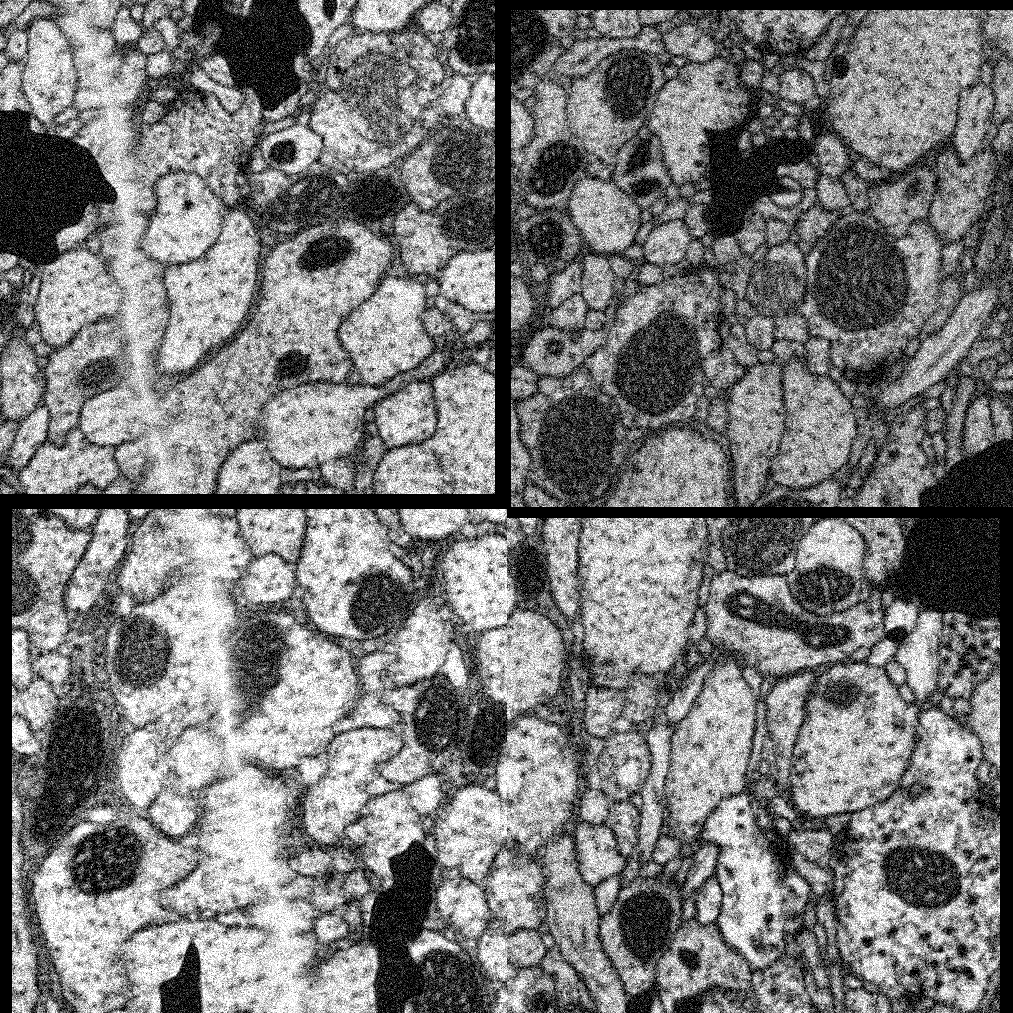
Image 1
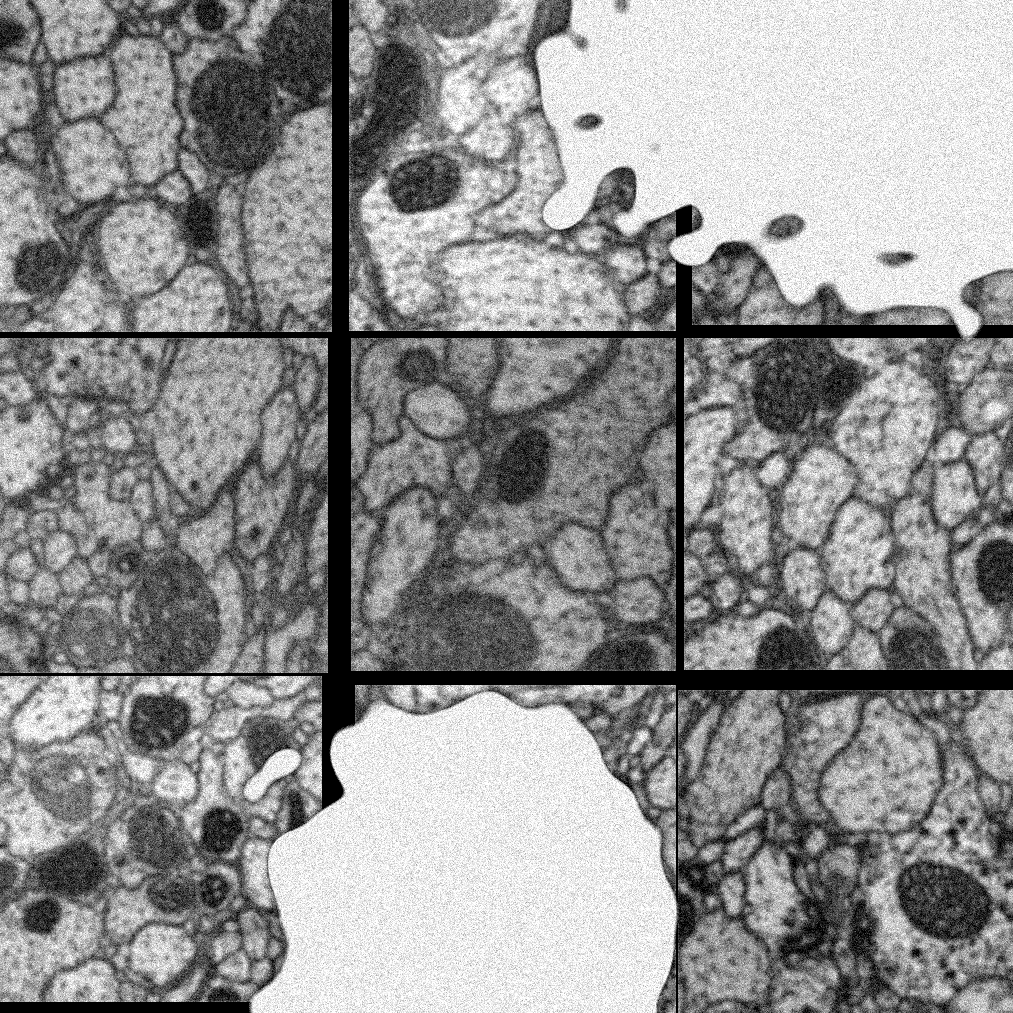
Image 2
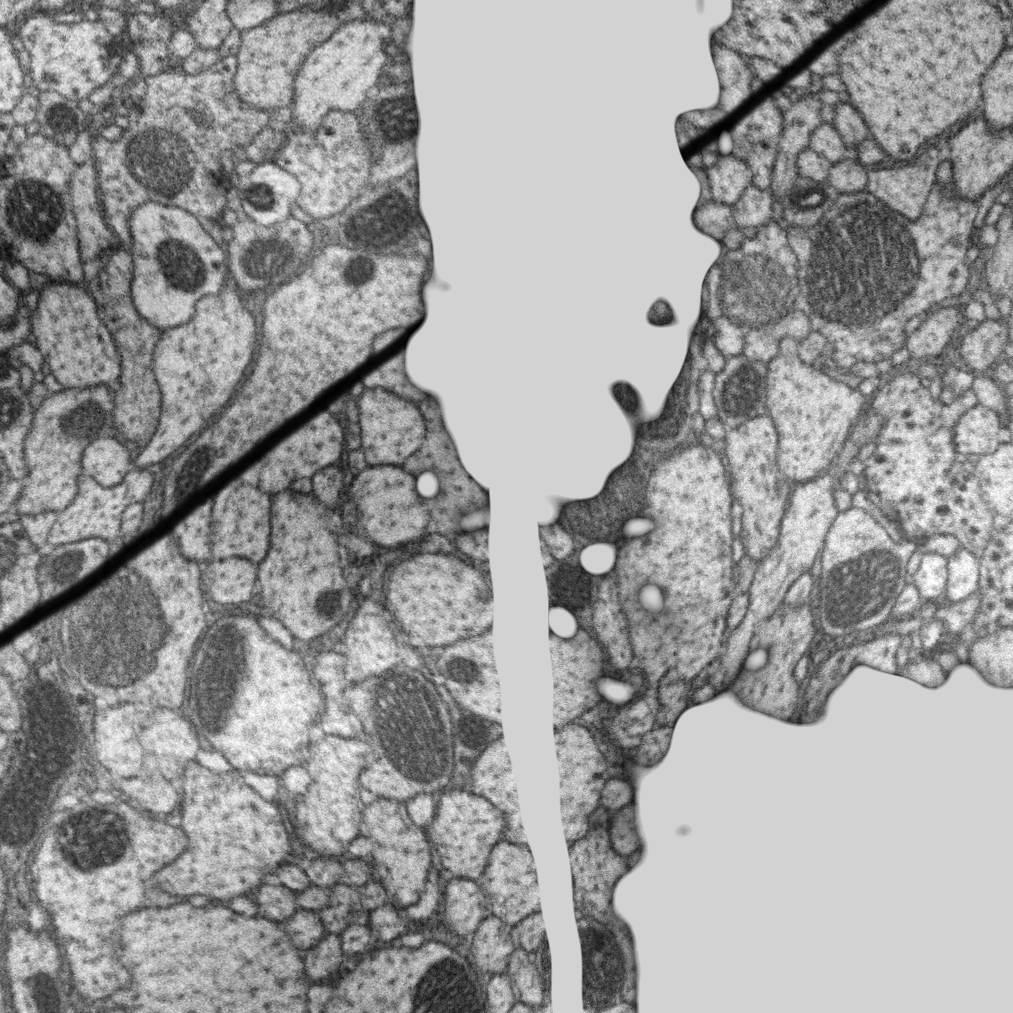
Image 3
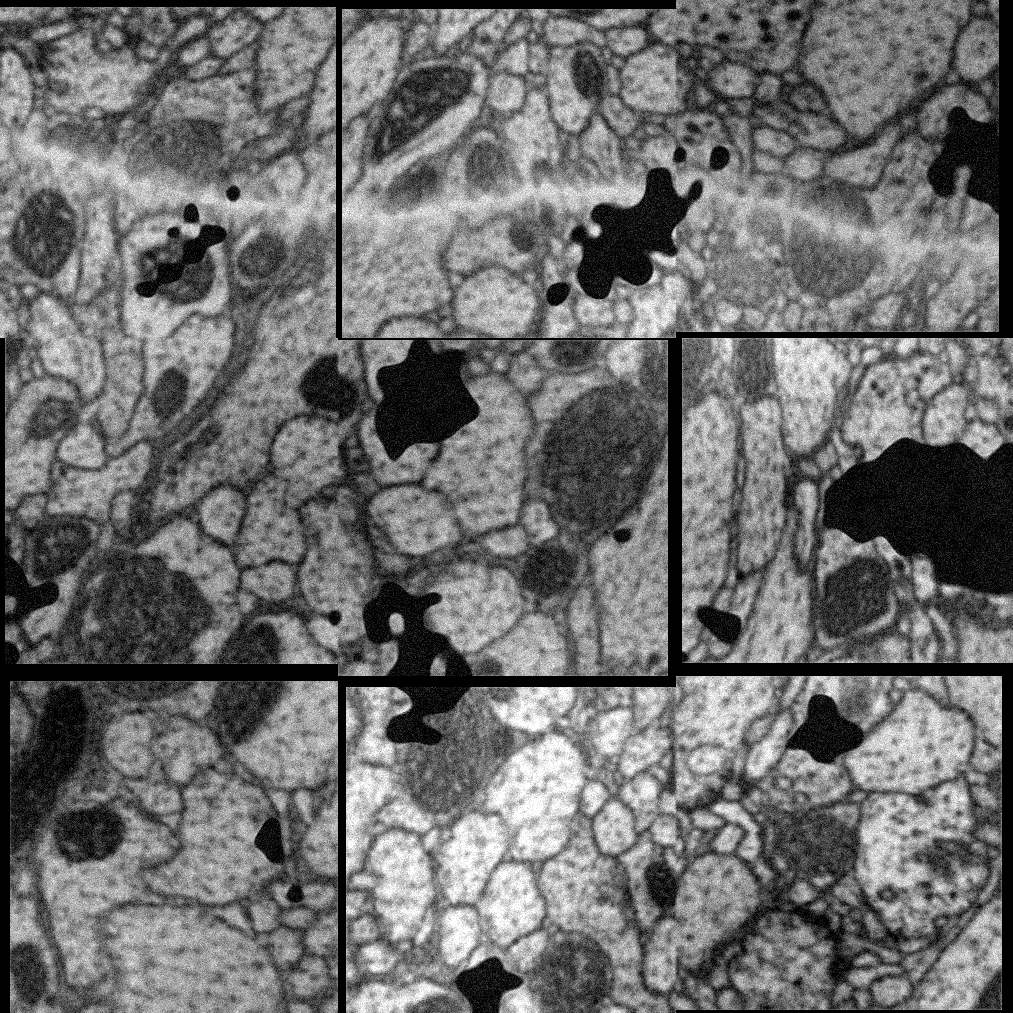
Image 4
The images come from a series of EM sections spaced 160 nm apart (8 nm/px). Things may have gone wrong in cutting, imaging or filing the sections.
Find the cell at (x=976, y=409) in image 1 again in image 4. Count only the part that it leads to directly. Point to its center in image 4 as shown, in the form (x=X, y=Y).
(x=944, y=419)

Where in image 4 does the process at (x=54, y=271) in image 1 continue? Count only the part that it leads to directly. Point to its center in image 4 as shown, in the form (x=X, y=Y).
(x=67, y=342)

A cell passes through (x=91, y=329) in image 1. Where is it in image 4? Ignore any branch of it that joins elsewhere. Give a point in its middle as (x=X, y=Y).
(x=46, y=409)

